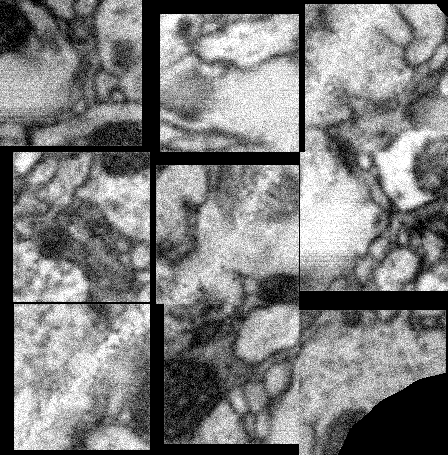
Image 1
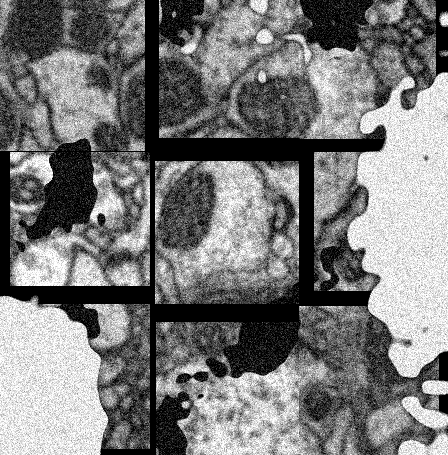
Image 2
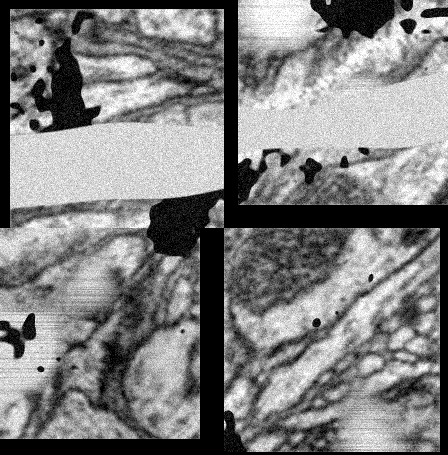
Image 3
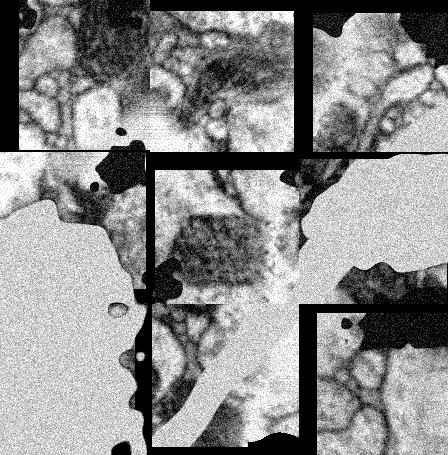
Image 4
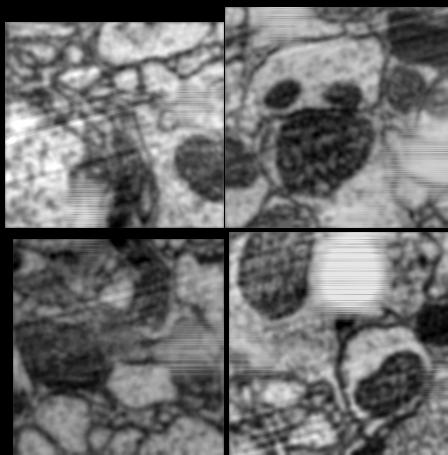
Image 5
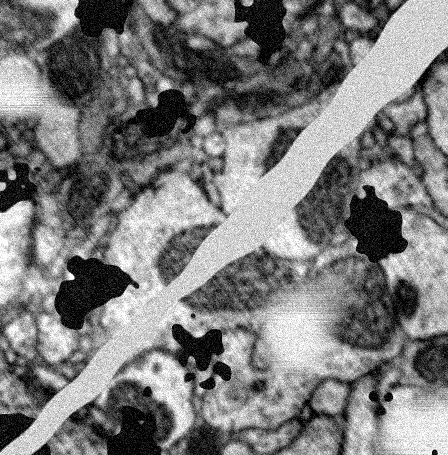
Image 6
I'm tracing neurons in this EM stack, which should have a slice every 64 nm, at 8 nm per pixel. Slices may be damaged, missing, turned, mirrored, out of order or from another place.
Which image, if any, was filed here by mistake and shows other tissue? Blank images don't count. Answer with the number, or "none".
3

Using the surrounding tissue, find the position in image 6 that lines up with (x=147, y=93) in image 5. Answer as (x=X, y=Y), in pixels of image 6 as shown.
(x=389, y=114)

